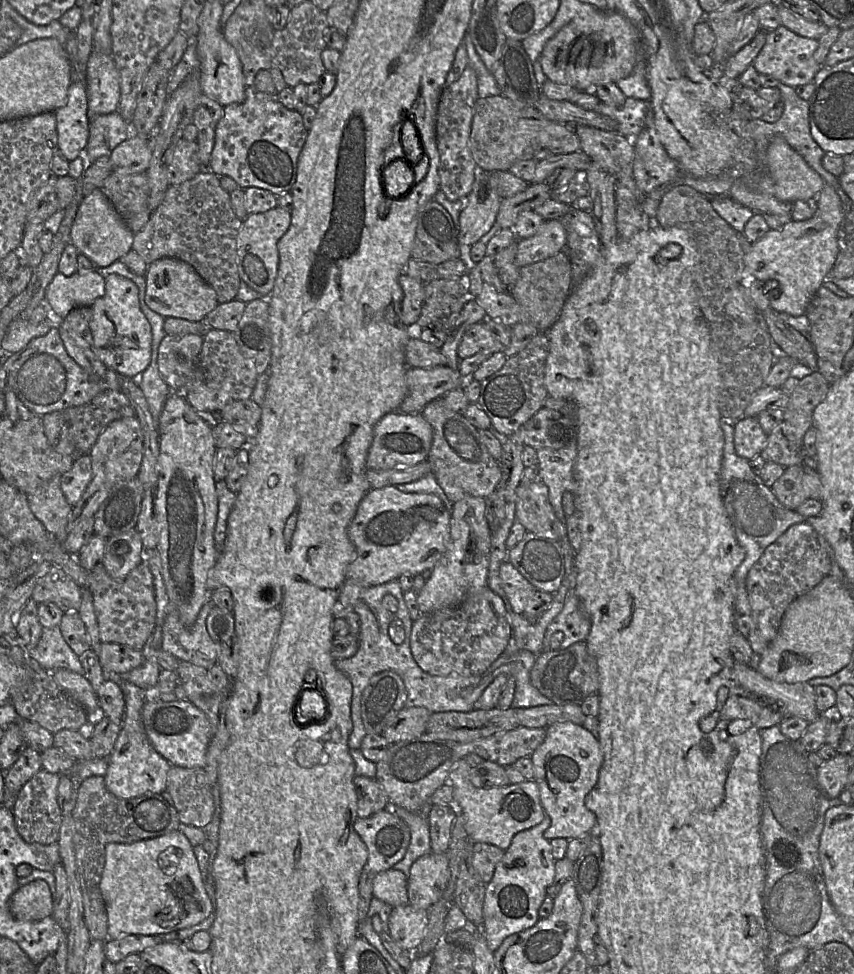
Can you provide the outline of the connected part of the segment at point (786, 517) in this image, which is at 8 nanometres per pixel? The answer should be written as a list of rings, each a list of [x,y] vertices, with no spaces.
[[[720,419],[720,427],[724,434],[723,459],[720,473],[720,495],[732,525],[735,537],[745,551],[745,558],[734,573],[737,587],[746,586],[746,578],[751,567],[762,556],[765,549],[778,539],[790,526],[806,522],[817,529],[821,543],[825,546],[831,559],[836,559],[834,551],[823,532],[821,516],[806,517],[796,510],[785,508],[776,498],[771,488],[753,473],[749,460],[738,456],[735,452],[733,436],[734,423]]]

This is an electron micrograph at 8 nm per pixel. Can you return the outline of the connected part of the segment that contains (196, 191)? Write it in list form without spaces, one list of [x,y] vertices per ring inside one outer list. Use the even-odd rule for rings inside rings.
[[[202,169],[193,178],[169,186],[162,203],[151,213],[143,228],[135,234],[132,250],[147,264],[164,257],[187,262],[215,290],[218,303],[225,303],[236,298],[240,285],[241,278],[236,263],[236,239],[242,221],[231,207],[230,193],[220,186],[219,176],[209,169]]]

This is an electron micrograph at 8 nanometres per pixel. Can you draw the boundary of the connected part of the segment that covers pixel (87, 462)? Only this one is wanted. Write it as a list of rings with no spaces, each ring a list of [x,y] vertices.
[[[89,454],[75,457],[71,469],[60,477],[61,491],[70,506],[74,506],[82,497],[92,480],[92,465]]]

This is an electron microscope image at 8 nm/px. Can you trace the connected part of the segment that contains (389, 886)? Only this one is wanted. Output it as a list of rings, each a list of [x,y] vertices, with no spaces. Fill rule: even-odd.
[[[389,869],[375,874],[373,878],[373,896],[393,908],[409,904],[407,876],[399,870]]]

